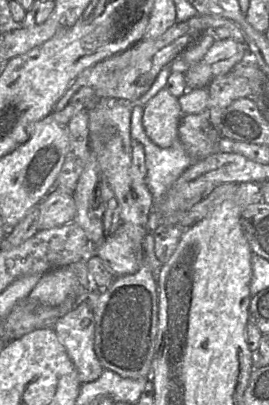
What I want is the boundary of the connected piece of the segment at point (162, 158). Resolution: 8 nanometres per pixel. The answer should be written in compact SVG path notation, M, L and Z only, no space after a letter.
M133 106L130 131L132 141L144 146L145 182L151 193L154 209L163 200L169 187L194 161L179 139L168 148L160 148L154 144L143 128L143 114L144 106Z

